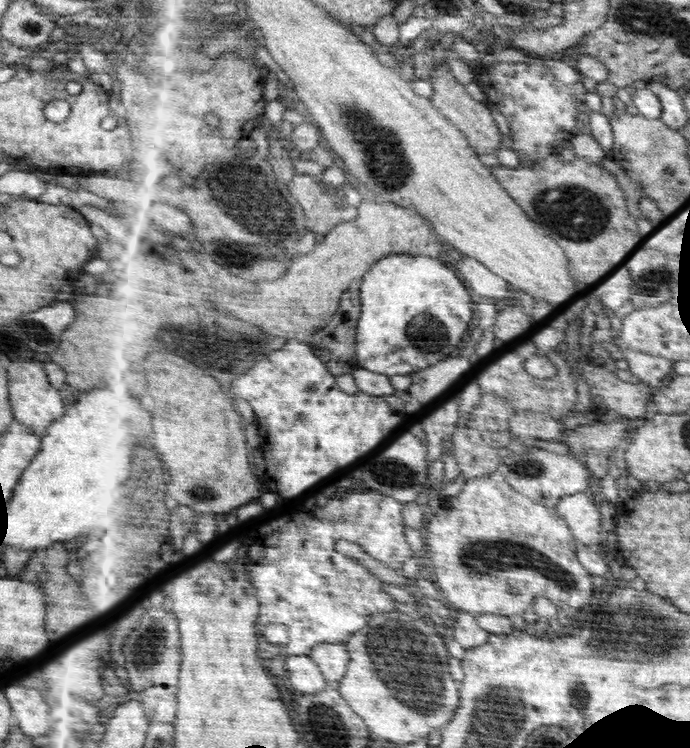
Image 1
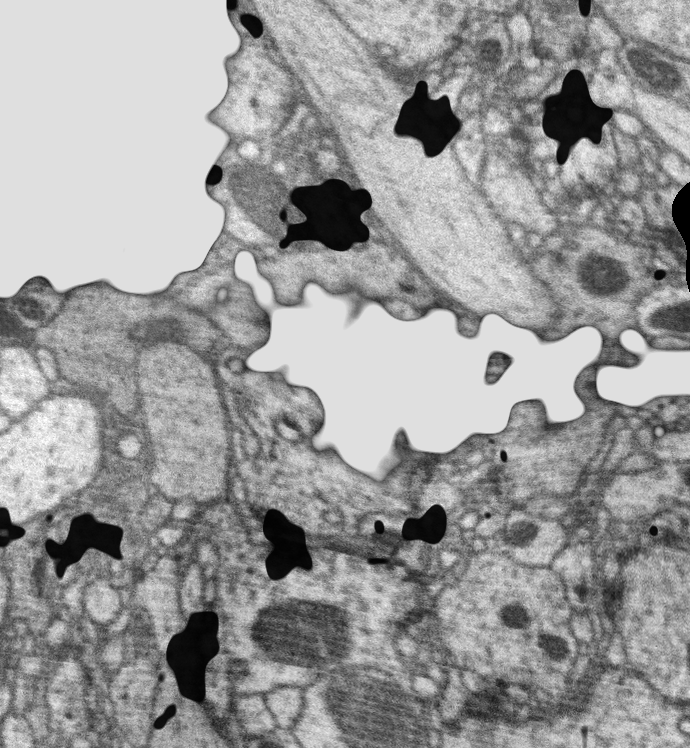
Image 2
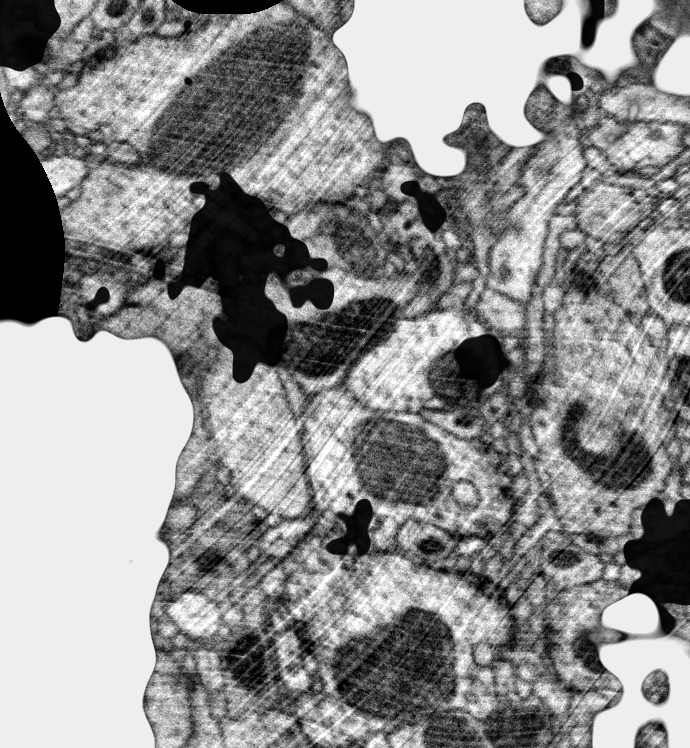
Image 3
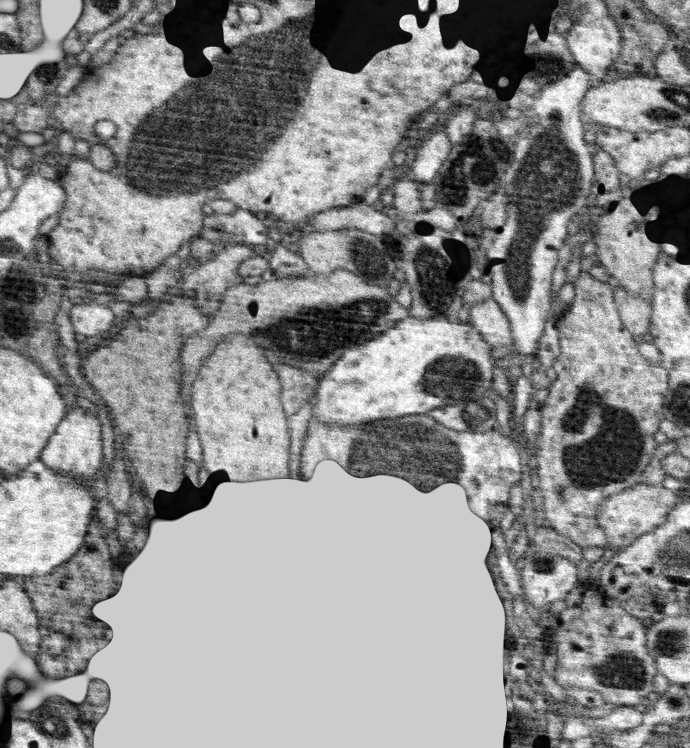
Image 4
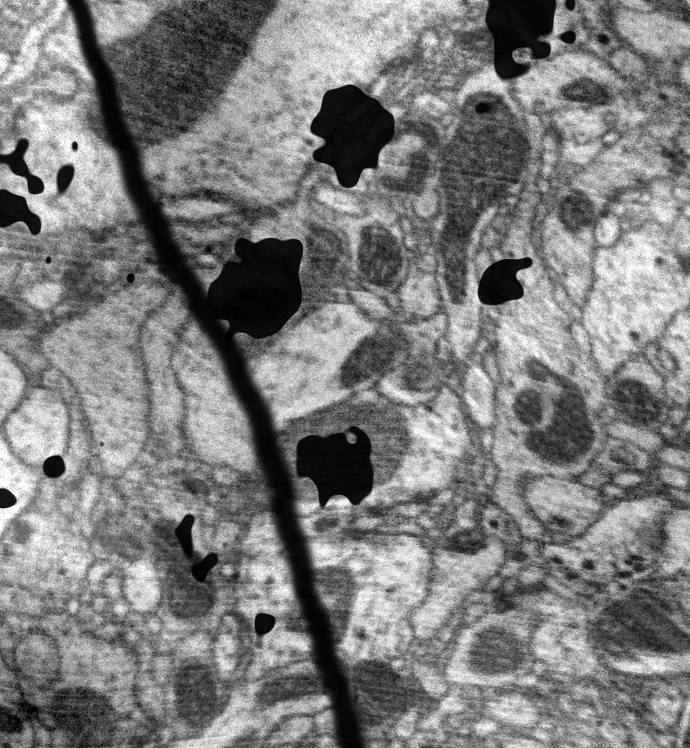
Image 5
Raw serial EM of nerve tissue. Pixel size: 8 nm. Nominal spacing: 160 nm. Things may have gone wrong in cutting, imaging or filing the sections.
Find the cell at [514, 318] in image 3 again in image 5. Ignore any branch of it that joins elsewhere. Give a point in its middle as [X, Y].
[419, 294]

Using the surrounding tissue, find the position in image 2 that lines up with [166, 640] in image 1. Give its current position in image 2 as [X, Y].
[143, 674]

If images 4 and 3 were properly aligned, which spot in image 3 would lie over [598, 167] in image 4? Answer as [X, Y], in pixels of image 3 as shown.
[594, 158]

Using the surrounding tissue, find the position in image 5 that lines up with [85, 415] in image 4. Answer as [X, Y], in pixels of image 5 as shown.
[48, 380]

